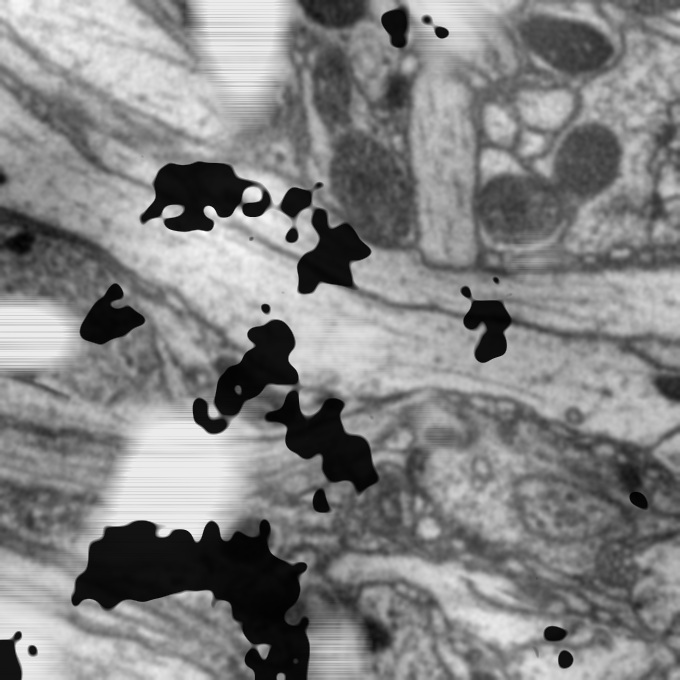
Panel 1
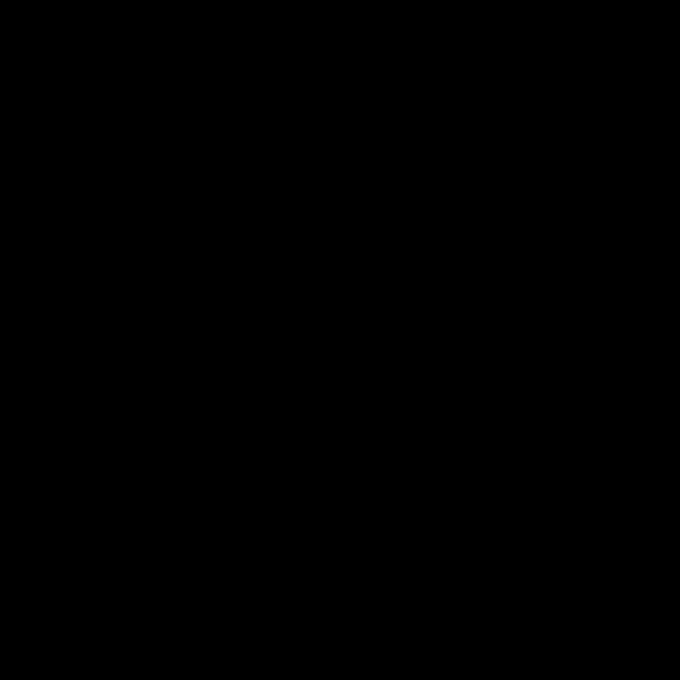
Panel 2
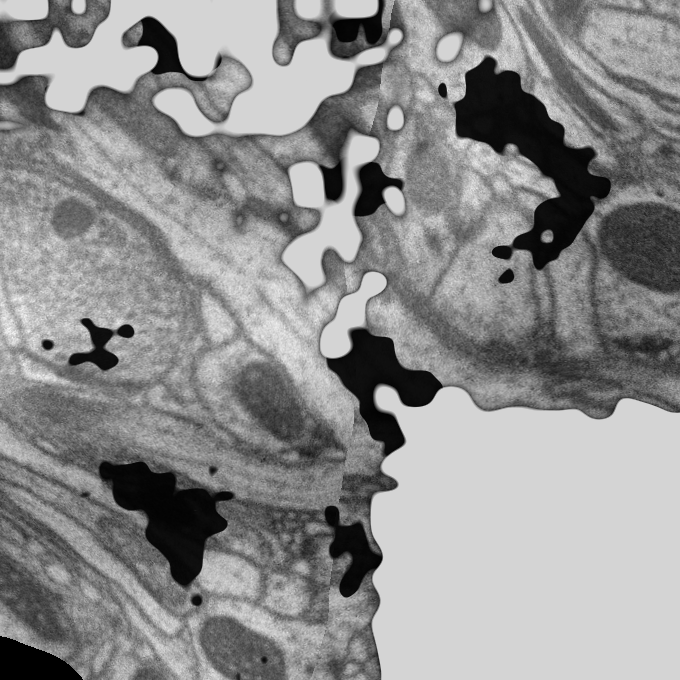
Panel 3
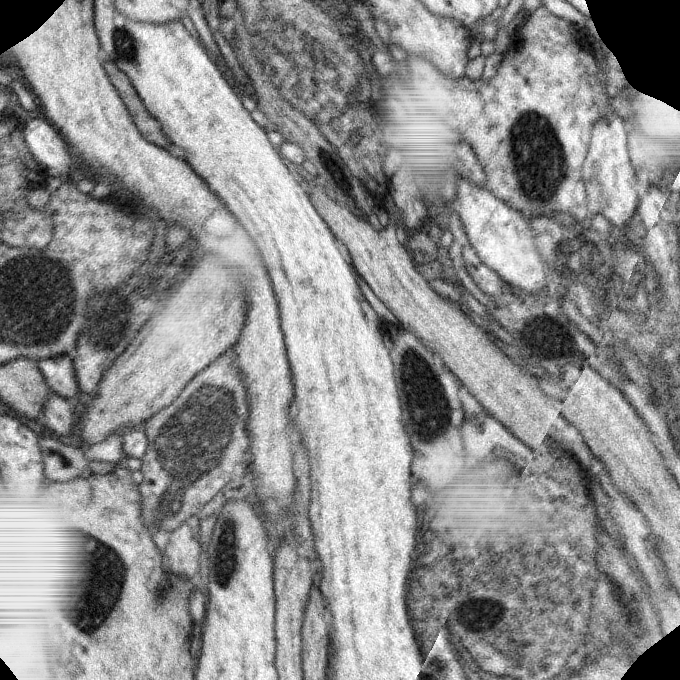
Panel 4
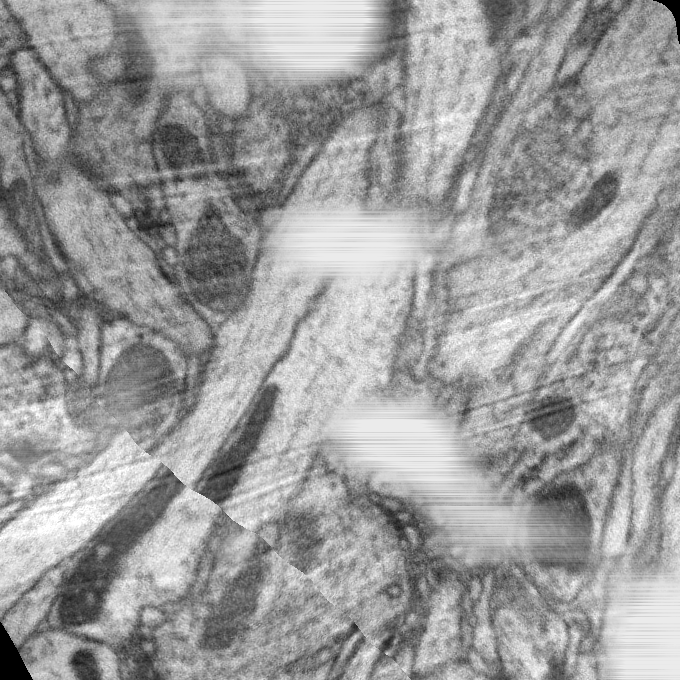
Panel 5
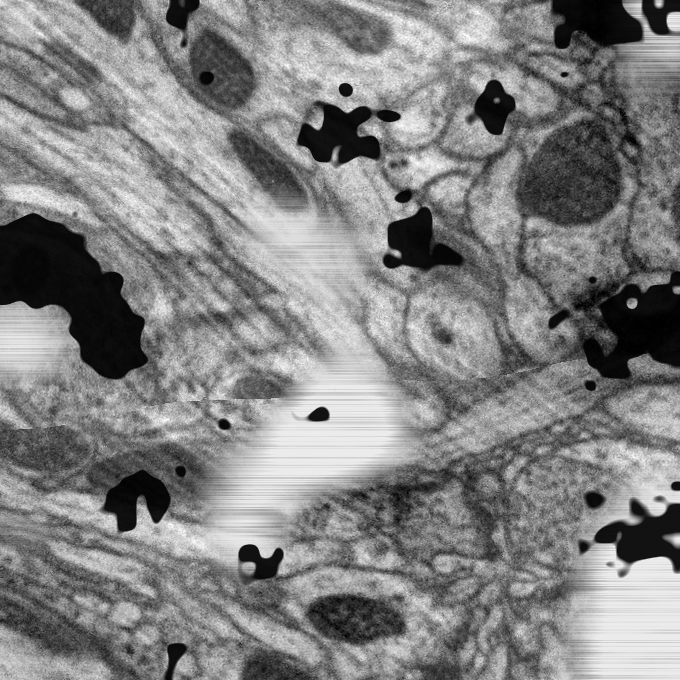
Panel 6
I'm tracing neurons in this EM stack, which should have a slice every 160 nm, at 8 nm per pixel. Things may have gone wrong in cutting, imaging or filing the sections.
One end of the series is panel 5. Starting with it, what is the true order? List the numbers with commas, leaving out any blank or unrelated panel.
5, 1, 4, 3, 6

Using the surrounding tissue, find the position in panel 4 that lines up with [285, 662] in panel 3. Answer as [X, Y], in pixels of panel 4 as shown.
[509, 133]

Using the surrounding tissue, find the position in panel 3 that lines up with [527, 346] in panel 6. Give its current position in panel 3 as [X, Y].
[560, 369]

